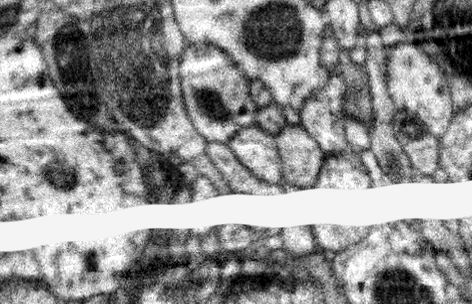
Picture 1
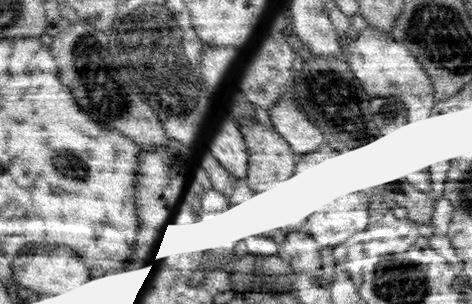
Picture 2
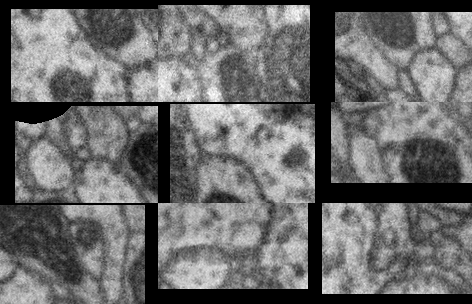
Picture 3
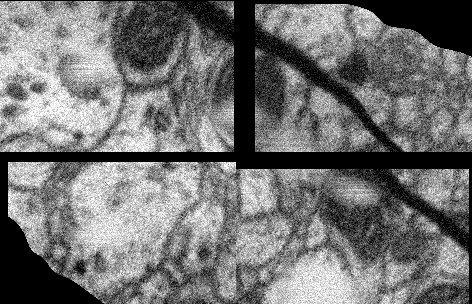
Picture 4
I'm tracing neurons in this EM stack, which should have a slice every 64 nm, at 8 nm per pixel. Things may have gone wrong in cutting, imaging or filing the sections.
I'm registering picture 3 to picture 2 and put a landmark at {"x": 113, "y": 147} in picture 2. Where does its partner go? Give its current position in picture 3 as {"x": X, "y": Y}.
{"x": 112, "y": 70}

